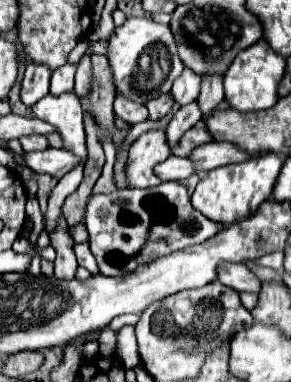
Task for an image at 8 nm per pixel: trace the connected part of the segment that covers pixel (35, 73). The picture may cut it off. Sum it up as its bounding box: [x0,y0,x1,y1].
[20,64,50,108]

